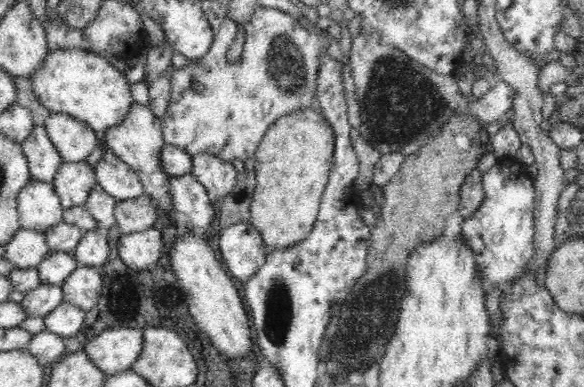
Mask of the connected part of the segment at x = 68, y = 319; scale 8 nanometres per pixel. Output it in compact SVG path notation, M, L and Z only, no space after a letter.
M62 302L44 318L46 330L62 337L76 335L84 323L85 311L70 303Z

